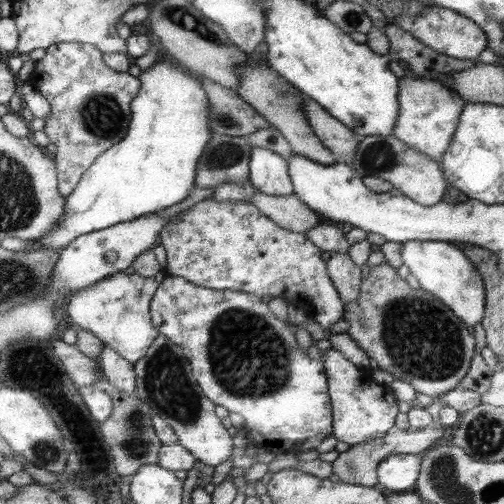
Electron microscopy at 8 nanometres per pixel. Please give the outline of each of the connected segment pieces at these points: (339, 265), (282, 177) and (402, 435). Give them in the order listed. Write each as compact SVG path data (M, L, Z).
M349 252L331 254L327 260L327 272L329 272L329 278L331 278L333 286L337 288L343 304L357 300L357 296L361 294L359 280L363 280L363 278L361 278L359 268L351 264Z
M253 148L249 162L249 176L251 176L251 186L265 196L275 196L275 198L295 196L293 182L289 180L287 160L279 158L269 150Z
M429 424L423 430L389 430L385 438L377 438L377 440L369 440L363 442L359 446L351 446L347 452L341 452L337 456L337 460L333 462L333 474L341 480L341 484L355 484L355 486L367 486L367 488L379 488L379 478L377 478L377 466L381 466L381 462L385 462L389 456L401 456L401 454L415 454L421 456L425 450L429 450L433 446L433 442L441 436L443 426L441 424Z

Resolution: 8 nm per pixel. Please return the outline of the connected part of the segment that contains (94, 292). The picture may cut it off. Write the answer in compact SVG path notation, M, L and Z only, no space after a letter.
M111 274L109 278L95 282L93 286L77 290L69 298L69 318L73 326L79 330L87 330L93 336L97 336L105 346L113 348L121 358L135 364L147 348L153 344L153 340L159 336L159 332L151 324L149 304L153 300L153 294L159 284L155 284L153 278L141 278L137 274Z

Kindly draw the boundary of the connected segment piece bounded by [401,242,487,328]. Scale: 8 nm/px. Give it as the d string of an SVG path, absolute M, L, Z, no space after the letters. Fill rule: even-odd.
M407 242L401 248L401 260L409 268L409 272L417 278L421 290L437 296L449 310L453 310L453 316L457 316L465 326L473 328L479 326L485 318L485 282L481 278L481 272L473 268L469 258L461 252L457 244L445 244L445 242Z

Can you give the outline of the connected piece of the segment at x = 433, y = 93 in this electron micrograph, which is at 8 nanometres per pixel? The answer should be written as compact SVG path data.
M403 76L399 78L397 102L399 102L399 114L397 114L395 128L389 136L405 142L409 148L439 162L439 158L445 154L445 150L453 142L453 134L457 130L461 110L465 108L465 100L439 80Z

